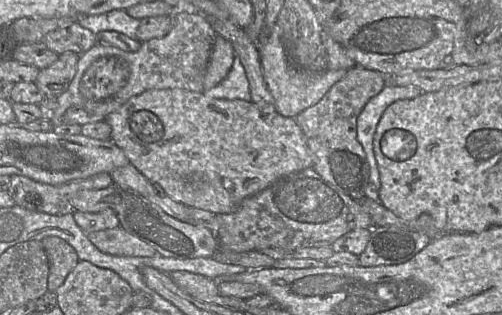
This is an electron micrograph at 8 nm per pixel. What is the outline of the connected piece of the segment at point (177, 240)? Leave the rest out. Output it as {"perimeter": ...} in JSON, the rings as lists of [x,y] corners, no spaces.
{"perimeter":[[[112,183],[99,190],[80,190],[71,198],[74,211],[97,213],[112,211],[119,220],[119,226],[152,246],[157,253],[176,259],[212,257],[219,247],[216,234],[209,228],[180,221],[167,214],[157,204],[134,190],[124,190]]]}

